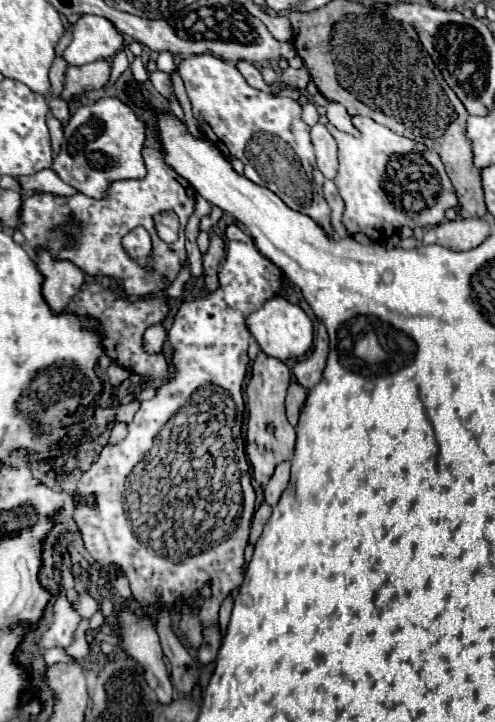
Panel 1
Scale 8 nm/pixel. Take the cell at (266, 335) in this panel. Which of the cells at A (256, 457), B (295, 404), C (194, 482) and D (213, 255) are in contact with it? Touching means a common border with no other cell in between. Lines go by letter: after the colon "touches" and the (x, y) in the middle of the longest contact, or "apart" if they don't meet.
A: touches (272, 356)
B: apart
C: touches (253, 311)
D: apart

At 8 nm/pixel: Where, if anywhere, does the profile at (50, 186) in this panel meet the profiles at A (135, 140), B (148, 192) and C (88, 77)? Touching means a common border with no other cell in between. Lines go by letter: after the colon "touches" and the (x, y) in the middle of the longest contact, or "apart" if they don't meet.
A: touches (63, 180)
B: touches (55, 194)
C: apart

